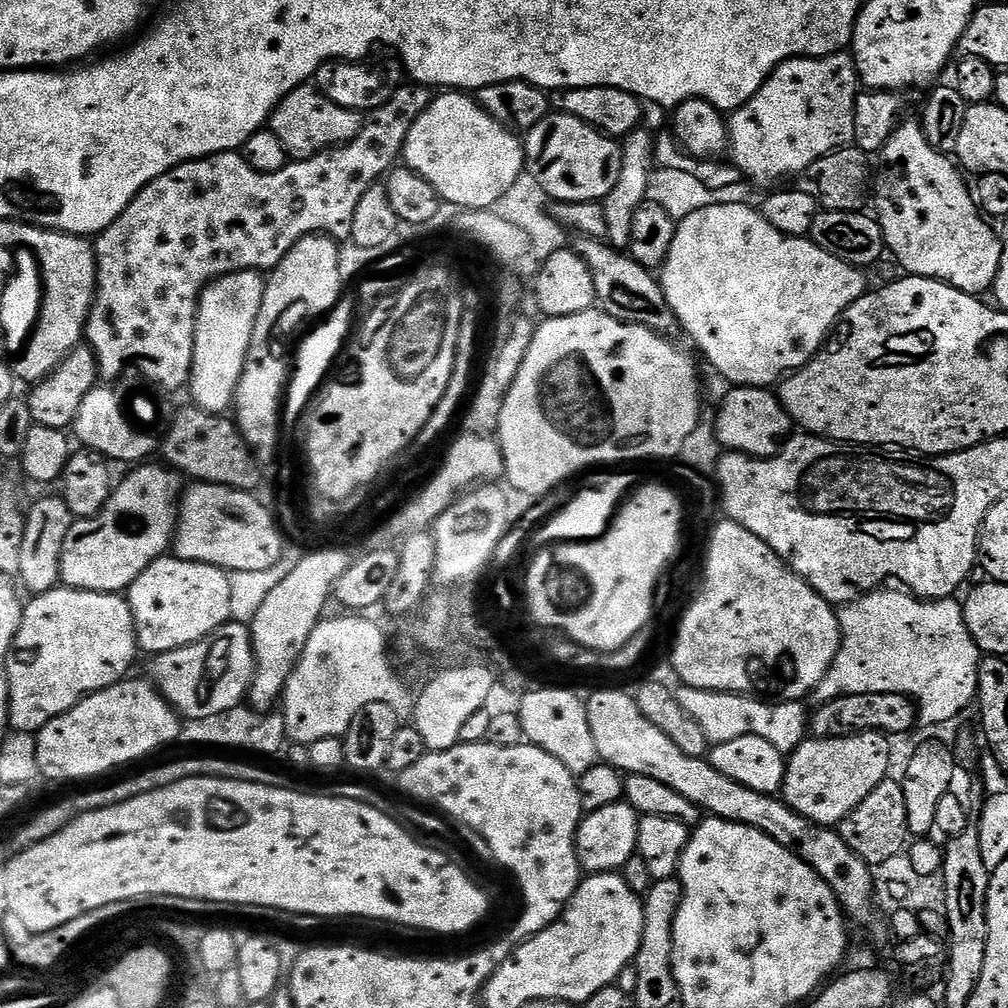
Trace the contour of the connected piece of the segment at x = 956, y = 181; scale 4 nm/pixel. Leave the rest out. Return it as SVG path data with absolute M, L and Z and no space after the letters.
M905 119L900 125L892 131L892 136L886 142L886 146L878 153L880 160L880 169L875 169L874 172L874 188L876 184L876 212L874 211L875 219L880 222L880 229L884 235L884 247L905 269L905 273L913 276L925 276L931 280L941 280L943 284L954 286L958 290L962 290L971 296L983 297L984 291L991 289L996 282L996 275L1000 269L1002 262L1002 242L1000 241L1001 233L995 232L991 228L989 221L982 215L973 193L970 191L970 184L967 184L965 173L945 153L934 150L934 146L930 146L930 142L926 138L923 127L919 123L916 124L912 120Z

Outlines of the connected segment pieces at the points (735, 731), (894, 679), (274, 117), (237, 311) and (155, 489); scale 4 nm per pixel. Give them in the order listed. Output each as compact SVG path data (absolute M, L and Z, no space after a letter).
M681 687L678 695L682 702L682 710L702 726L702 734L706 734L709 745L730 742L743 736L766 738L785 754L790 754L806 739L808 732L809 713L804 712L804 704L798 700L769 702L754 696L737 696L735 692L707 692L697 688Z
M888 590L867 592L839 609L840 649L830 670L817 686L815 699L823 702L850 694L928 688L927 723L951 725L951 720L971 704L973 707L977 699L978 670L982 659L980 648L964 622L961 601L956 598L921 600L904 590L884 591Z
M301 86L286 94L286 98L273 108L270 117L271 132L292 158L315 156L326 148L347 144L363 127L364 116L361 113L330 102L330 98L323 96L315 86Z
M231 272L213 280L200 296L196 311L196 333L192 339L192 378L190 381L191 403L195 407L224 414L233 407L236 387L240 385L246 354L250 350L250 334L254 334L254 322L258 322L258 310L262 310L265 277L259 272Z
M152 463L133 467L129 471L133 472L113 487L111 498L96 516L73 523L70 534L66 534L66 546L62 546L63 587L127 593L138 574L169 551L174 540L174 513L182 496L182 476L167 466Z

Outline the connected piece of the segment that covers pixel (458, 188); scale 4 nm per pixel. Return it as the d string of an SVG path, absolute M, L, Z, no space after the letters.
M448 90L437 95L418 122L414 122L404 143L402 160L434 186L445 205L457 204L460 210L491 209L517 182L518 176L526 172L524 146L517 133L507 132L473 97L471 100L468 96L471 95L460 90Z

